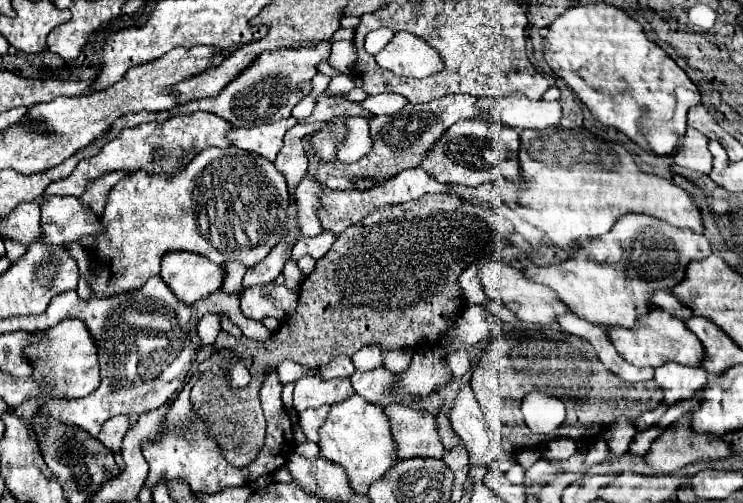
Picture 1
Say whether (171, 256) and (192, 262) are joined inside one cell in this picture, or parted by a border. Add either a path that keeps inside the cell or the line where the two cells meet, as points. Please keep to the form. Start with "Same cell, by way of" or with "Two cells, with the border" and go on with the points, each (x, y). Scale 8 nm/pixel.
Same cell, by way of (181, 267)

